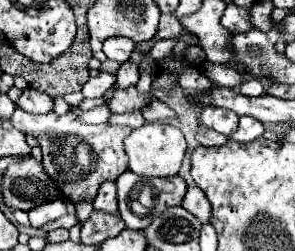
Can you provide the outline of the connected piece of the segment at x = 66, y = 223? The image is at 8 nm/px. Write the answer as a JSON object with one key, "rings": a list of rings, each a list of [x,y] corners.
{"rings":[[[75,214],[65,215],[55,221],[47,223],[43,227],[41,227],[41,229],[46,232],[49,232],[49,231],[57,229],[57,228],[70,229],[78,222],[79,221],[77,220],[77,217]]]}

